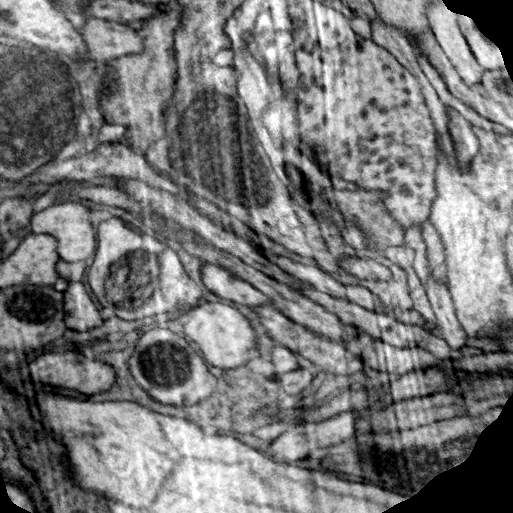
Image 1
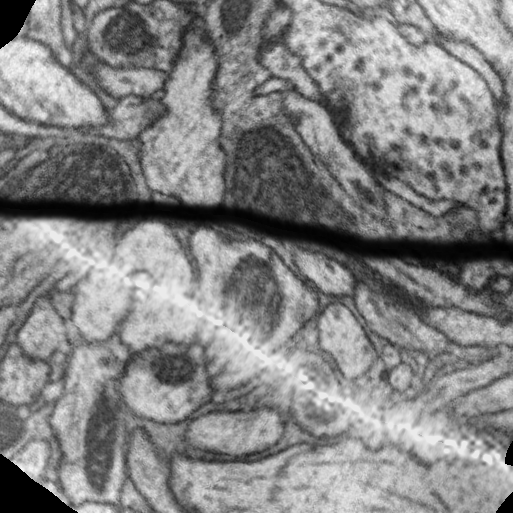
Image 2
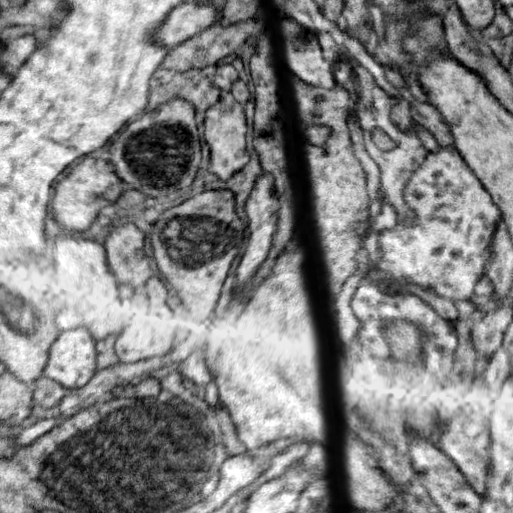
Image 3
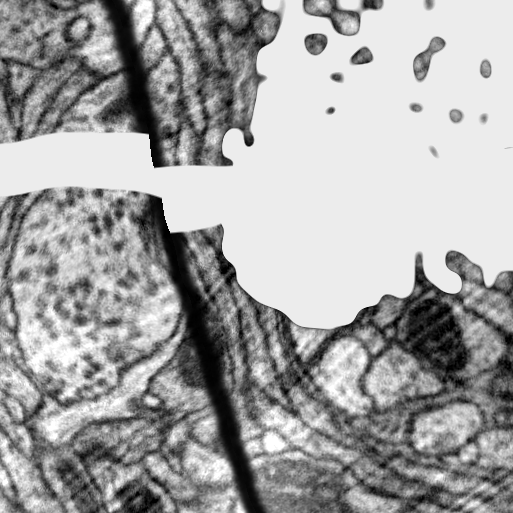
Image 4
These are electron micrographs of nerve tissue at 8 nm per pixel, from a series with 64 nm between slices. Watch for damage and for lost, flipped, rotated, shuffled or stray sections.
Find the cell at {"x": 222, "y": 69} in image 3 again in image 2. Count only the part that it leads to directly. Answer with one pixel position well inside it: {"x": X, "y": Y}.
{"x": 401, "y": 377}

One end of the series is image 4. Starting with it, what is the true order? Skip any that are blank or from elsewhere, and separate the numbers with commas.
4, 1, 2, 3

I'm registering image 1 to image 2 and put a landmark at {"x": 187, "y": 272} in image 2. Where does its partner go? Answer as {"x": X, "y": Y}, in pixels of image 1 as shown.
{"x": 87, "y": 245}

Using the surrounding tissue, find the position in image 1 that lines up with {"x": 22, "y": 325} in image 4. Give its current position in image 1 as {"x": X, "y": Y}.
{"x": 341, "y": 27}

